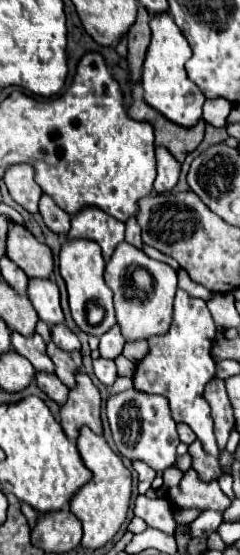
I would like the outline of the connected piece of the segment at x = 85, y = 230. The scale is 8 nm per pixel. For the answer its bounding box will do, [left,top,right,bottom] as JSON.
[68,207,124,261]

